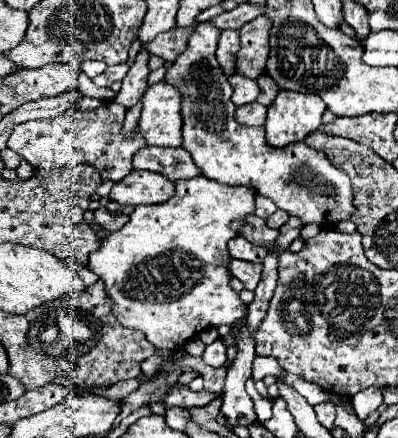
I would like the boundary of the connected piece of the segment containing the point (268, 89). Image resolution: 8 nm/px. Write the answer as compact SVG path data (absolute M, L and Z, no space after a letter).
M261 74L257 78L257 84L261 88L261 94L259 94L257 102L263 104L263 106L271 106L273 100L275 100L275 96L277 96L277 92L279 92L279 86L275 84L273 78L267 78L267 74Z

